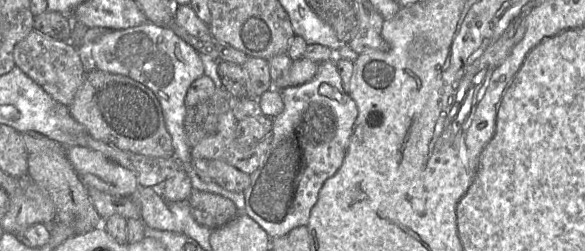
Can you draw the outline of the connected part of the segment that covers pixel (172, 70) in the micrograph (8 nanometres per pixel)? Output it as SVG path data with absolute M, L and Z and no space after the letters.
M151 22L127 29L88 28L81 45L90 47L94 68L127 76L155 94L162 108L166 128L172 137L172 158L181 167L191 166L191 148L184 129L187 112L185 96L191 83L204 75L204 65L199 53L172 29Z

